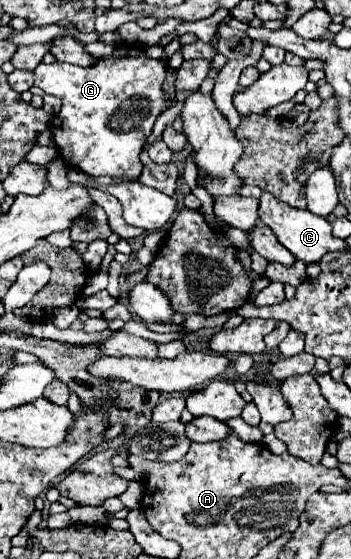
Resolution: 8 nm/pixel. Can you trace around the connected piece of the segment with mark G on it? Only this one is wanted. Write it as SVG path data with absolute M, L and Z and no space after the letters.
M121 45L117 53L99 59L91 67L75 67L71 63L41 63L35 67L35 85L45 93L55 95L63 101L61 111L53 117L51 133L57 143L59 155L65 159L69 167L75 167L87 175L109 175L121 183L131 183L139 179L143 171L143 163L139 161L139 153L151 135L155 119L169 107L169 99L163 91L163 83L167 77L169 61L167 59L151 59L143 49L135 45Z

